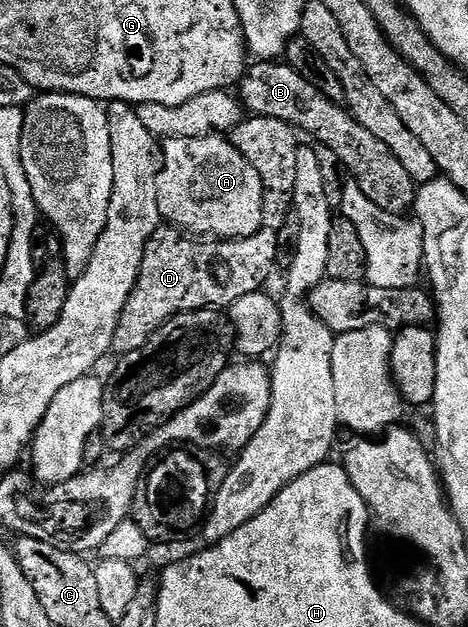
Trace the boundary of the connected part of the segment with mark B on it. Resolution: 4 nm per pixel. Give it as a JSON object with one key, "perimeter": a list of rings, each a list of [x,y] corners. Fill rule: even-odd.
{"perimeter":[[[281,60],[254,61],[241,77],[239,97],[250,115],[283,120],[298,131],[306,130],[314,138],[314,143],[335,152],[348,177],[371,201],[379,204],[379,208],[400,215],[414,209],[418,183],[403,169],[403,164],[391,156],[391,148],[387,148],[383,140],[375,140],[375,136],[356,122],[342,103],[331,101],[302,71]]]}

